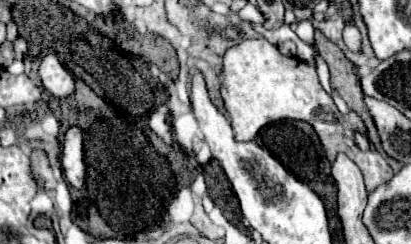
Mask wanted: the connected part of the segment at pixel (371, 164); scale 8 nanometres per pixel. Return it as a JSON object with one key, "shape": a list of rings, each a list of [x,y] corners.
{"shape":[[[264,37],[244,39],[242,43],[230,47],[224,53],[224,67],[220,73],[220,95],[228,111],[236,141],[256,139],[258,131],[268,123],[282,119],[302,119],[310,123],[318,133],[330,163],[340,151],[346,153],[352,161],[362,163],[360,171],[364,173],[368,191],[374,191],[378,185],[392,179],[392,169],[378,151],[358,149],[358,145],[354,143],[354,129],[360,119],[354,119],[356,115],[344,117],[336,109],[332,97],[322,89],[316,69],[306,65],[304,61],[298,61],[296,57],[282,55],[278,47]]]}

